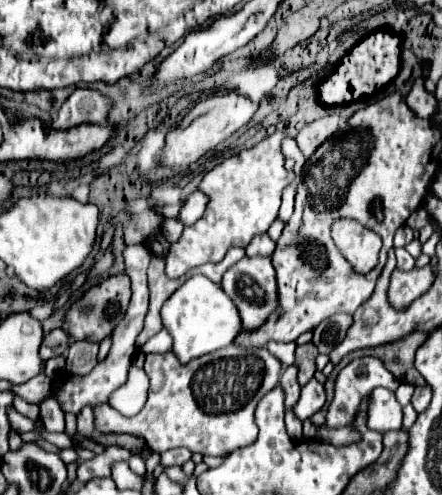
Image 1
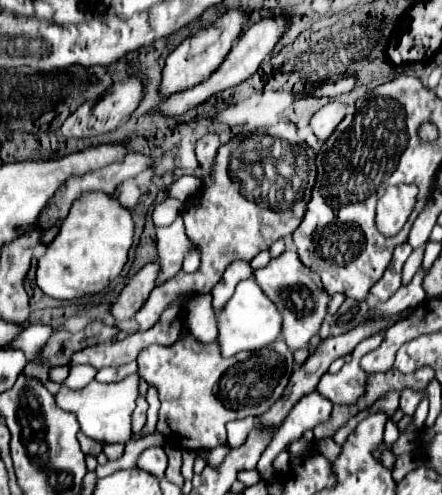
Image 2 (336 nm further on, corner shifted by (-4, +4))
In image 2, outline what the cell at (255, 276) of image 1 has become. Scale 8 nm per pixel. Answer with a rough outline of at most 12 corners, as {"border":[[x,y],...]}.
{"border":[[292,245],[254,273],[284,317],[282,337],[306,349],[330,295]]}

